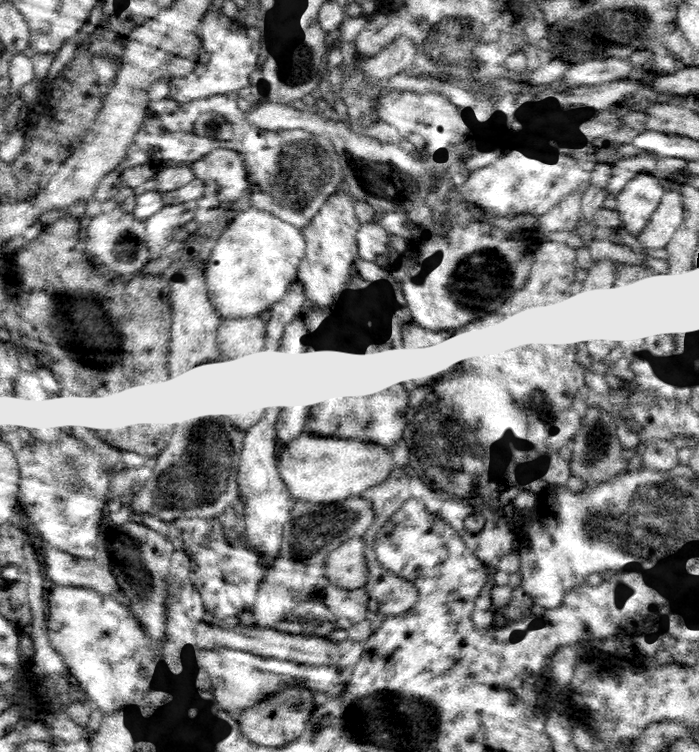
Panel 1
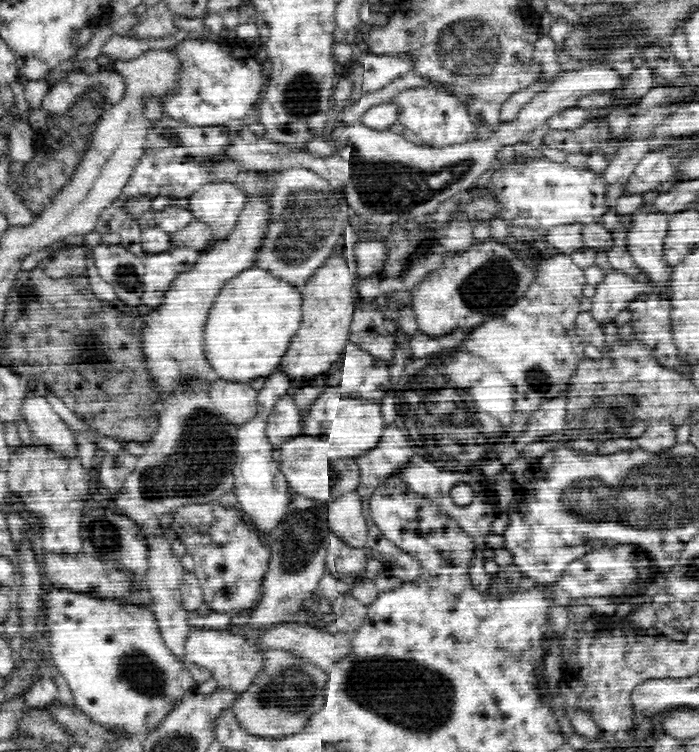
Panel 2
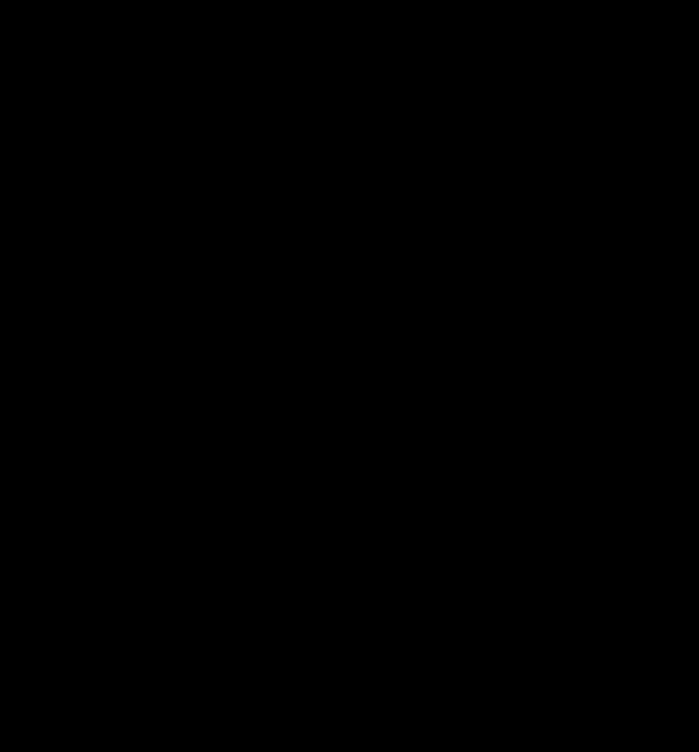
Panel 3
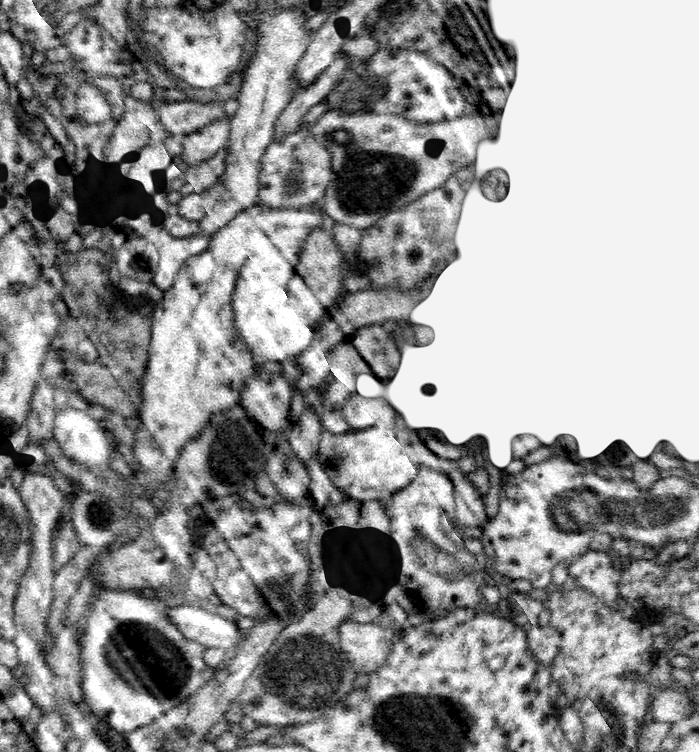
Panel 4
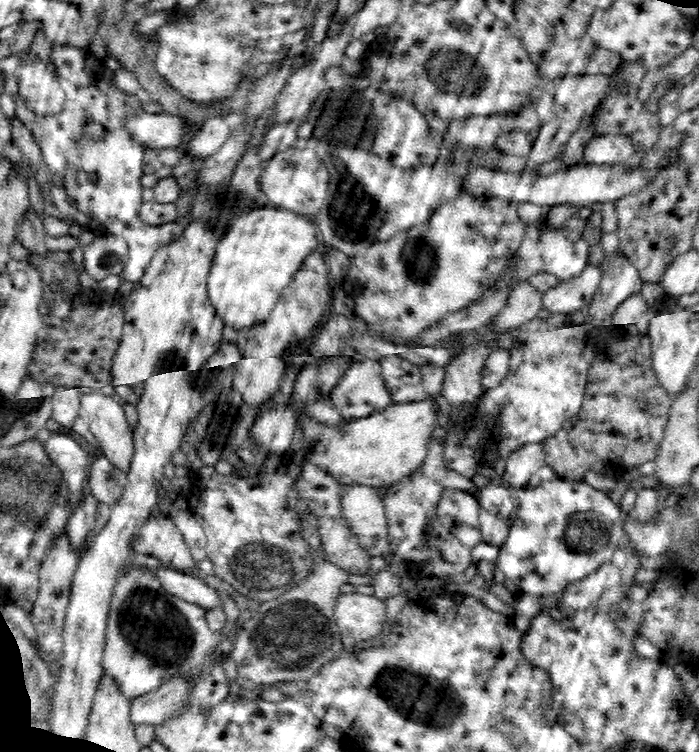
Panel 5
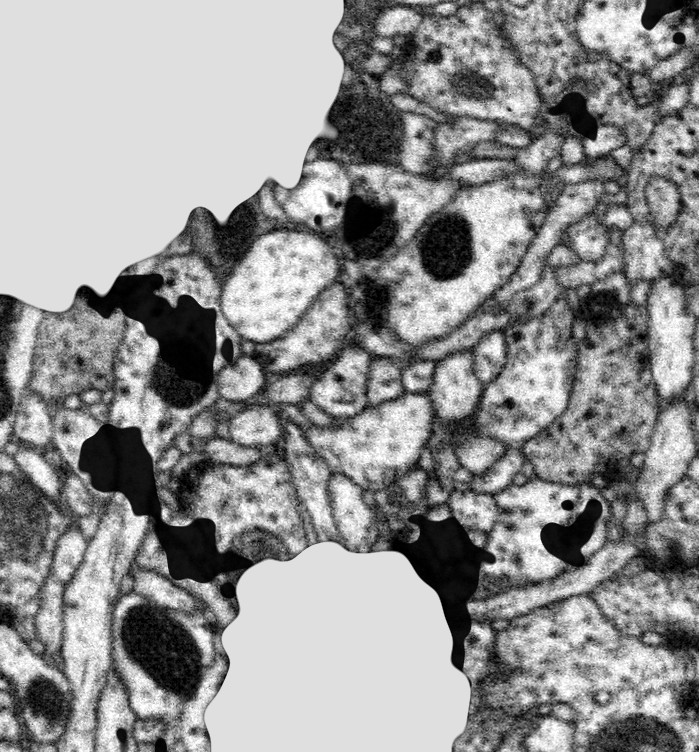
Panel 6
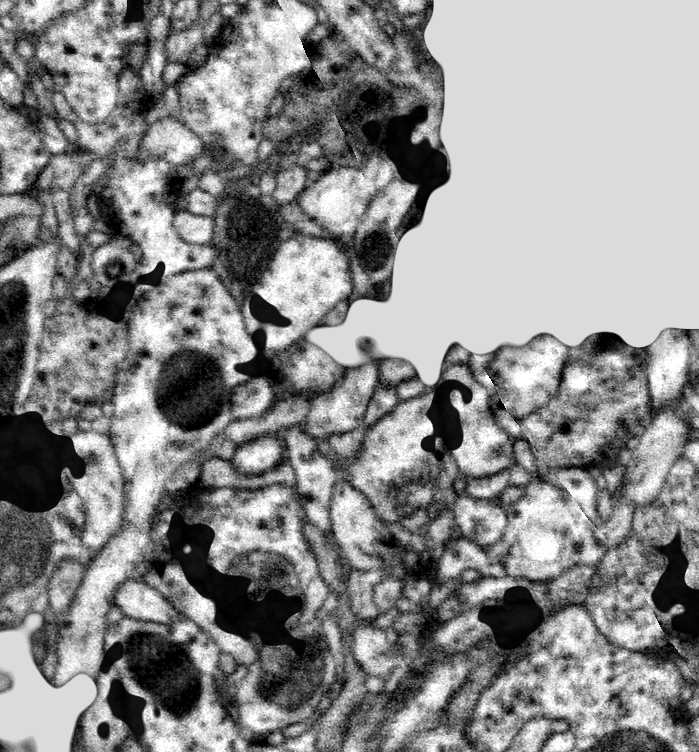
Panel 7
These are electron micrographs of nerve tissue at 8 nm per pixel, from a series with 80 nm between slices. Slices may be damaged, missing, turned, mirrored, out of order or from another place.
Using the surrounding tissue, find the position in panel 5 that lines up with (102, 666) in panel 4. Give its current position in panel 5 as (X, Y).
(114, 632)

